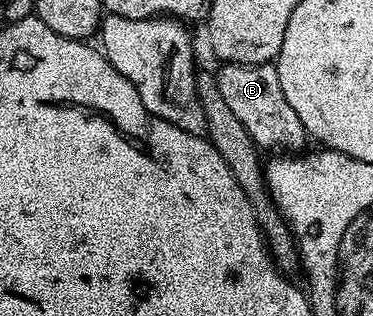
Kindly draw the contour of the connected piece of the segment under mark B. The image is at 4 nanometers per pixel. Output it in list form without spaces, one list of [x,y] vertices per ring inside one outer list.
[[[226,62],[216,71],[219,92],[223,92],[223,100],[231,107],[231,112],[239,119],[239,124],[247,128],[251,140],[262,151],[297,152],[307,135],[299,116],[295,116],[295,108],[287,104],[287,96],[283,96],[283,84],[279,84],[279,72],[273,62],[238,66],[236,62]]]

